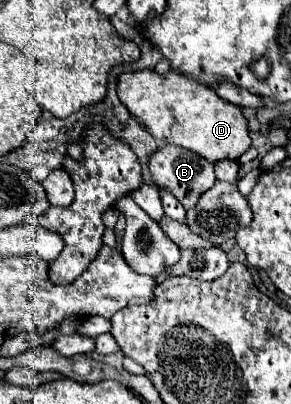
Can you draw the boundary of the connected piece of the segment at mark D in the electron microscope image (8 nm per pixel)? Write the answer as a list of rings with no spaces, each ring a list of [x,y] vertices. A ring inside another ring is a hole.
[[[148,68],[122,72],[116,80],[116,92],[128,112],[138,118],[158,142],[184,146],[210,162],[224,158],[238,160],[250,148],[248,126],[242,110],[230,102],[224,102],[212,88],[188,78],[186,74],[176,70],[158,74]]]

